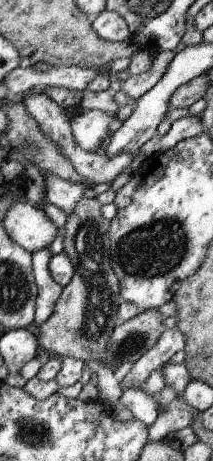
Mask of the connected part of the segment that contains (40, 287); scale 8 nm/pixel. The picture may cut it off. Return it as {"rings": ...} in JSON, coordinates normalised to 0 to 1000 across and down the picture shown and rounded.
{"rings":[[[202,538],[192,544],[164,544],[146,551],[146,597],[155,597],[164,623],[174,623],[155,714],[239,688],[258,653],[291,629],[291,623],[239,605],[221,579],[235,557],[230,538]]]}

